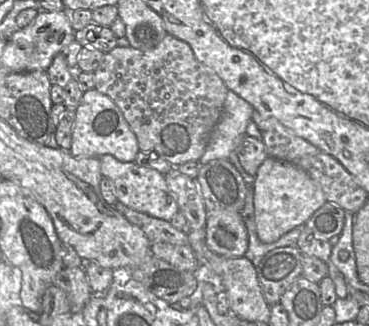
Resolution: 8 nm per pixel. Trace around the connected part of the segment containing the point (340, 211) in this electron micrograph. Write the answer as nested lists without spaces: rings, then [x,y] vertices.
[[[326,201],[310,219],[305,227],[320,240],[329,240],[331,237],[340,236],[345,223],[345,210],[339,205]]]

